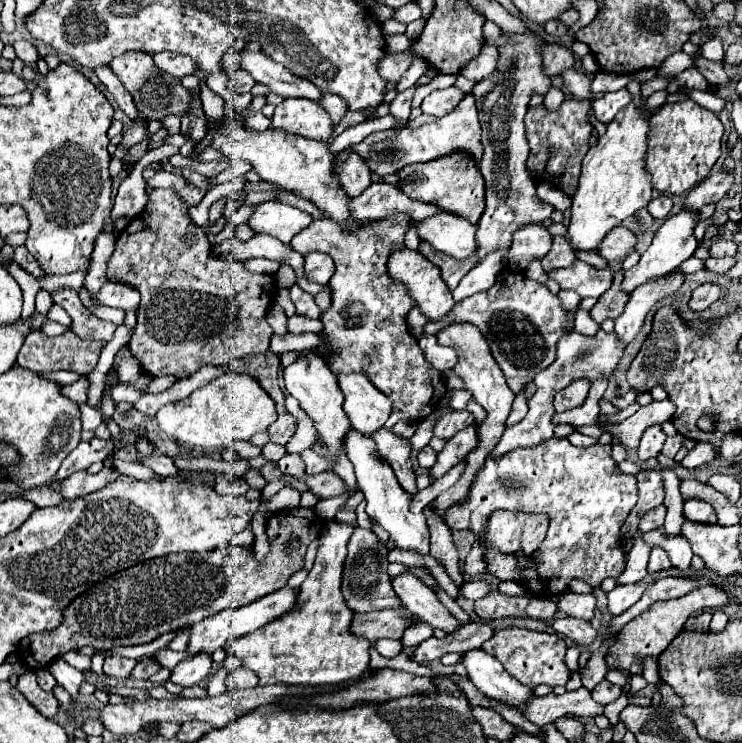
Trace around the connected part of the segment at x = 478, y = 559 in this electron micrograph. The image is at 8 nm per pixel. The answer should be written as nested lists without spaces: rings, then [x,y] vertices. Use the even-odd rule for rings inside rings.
[[[494,511],[492,517],[488,519],[484,539],[474,543],[464,569],[470,577],[478,577],[478,575],[486,573],[486,563],[482,561],[482,553],[486,549],[498,549],[502,553],[524,551],[524,553],[532,555],[536,551],[536,547],[540,545],[540,541],[546,537],[546,531],[548,531],[548,517],[546,515],[530,515],[530,513],[520,513],[520,511],[516,511],[516,513],[514,511]]]

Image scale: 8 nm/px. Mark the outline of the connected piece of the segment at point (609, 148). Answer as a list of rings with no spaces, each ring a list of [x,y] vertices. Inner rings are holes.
[[[634,101],[626,105],[624,111],[618,111],[612,123],[606,125],[606,133],[598,137],[598,143],[586,153],[582,161],[582,177],[578,183],[578,191],[572,197],[572,215],[570,215],[570,225],[568,225],[568,241],[578,249],[578,251],[596,251],[598,243],[606,237],[606,233],[614,227],[620,225],[626,217],[632,217],[638,209],[646,207],[652,199],[652,183],[650,175],[644,169],[644,155],[648,147],[648,119],[652,111],[644,109],[642,105],[636,105]]]

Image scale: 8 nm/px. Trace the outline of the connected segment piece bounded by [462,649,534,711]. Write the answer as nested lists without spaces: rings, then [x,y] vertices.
[[[472,649],[462,655],[462,665],[468,669],[468,679],[486,695],[506,705],[524,711],[528,699],[532,699],[534,691],[514,677],[506,673],[500,661],[492,655],[484,653],[482,649]]]

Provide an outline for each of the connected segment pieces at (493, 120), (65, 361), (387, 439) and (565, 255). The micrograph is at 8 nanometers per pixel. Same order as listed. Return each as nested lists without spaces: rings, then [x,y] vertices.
[[[534,31],[528,33],[502,33],[510,41],[500,45],[498,65],[492,75],[478,81],[472,89],[482,123],[484,157],[480,173],[486,181],[486,211],[478,221],[476,240],[478,263],[490,252],[510,249],[512,233],[526,223],[546,221],[554,207],[546,205],[536,195],[536,183],[526,171],[528,141],[524,135],[524,115],[532,93],[544,95],[550,87],[550,77],[542,71],[542,43],[544,39]]]
[[[32,331],[32,333],[24,339],[24,345],[22,345],[22,349],[18,351],[18,359],[16,359],[16,361],[18,361],[20,367],[30,369],[30,371],[34,371],[34,373],[66,369],[66,371],[74,371],[74,373],[78,373],[78,375],[88,375],[88,373],[94,369],[102,347],[104,347],[104,343],[78,339],[78,335],[74,335],[74,331],[66,331],[66,333],[58,335],[58,337],[48,337],[48,335],[44,335],[42,331]]]
[[[380,429],[372,435],[372,439],[378,443],[378,453],[382,459],[386,459],[396,477],[398,477],[398,483],[410,493],[410,495],[416,495],[416,473],[412,469],[412,461],[410,461],[410,443],[408,439],[404,437],[398,437],[394,435],[392,431],[388,429]]]
[[[556,235],[552,239],[550,253],[542,259],[542,267],[544,267],[544,271],[554,271],[558,267],[568,267],[574,261],[576,261],[576,255],[574,255],[574,249],[570,247],[570,243],[562,235]]]

